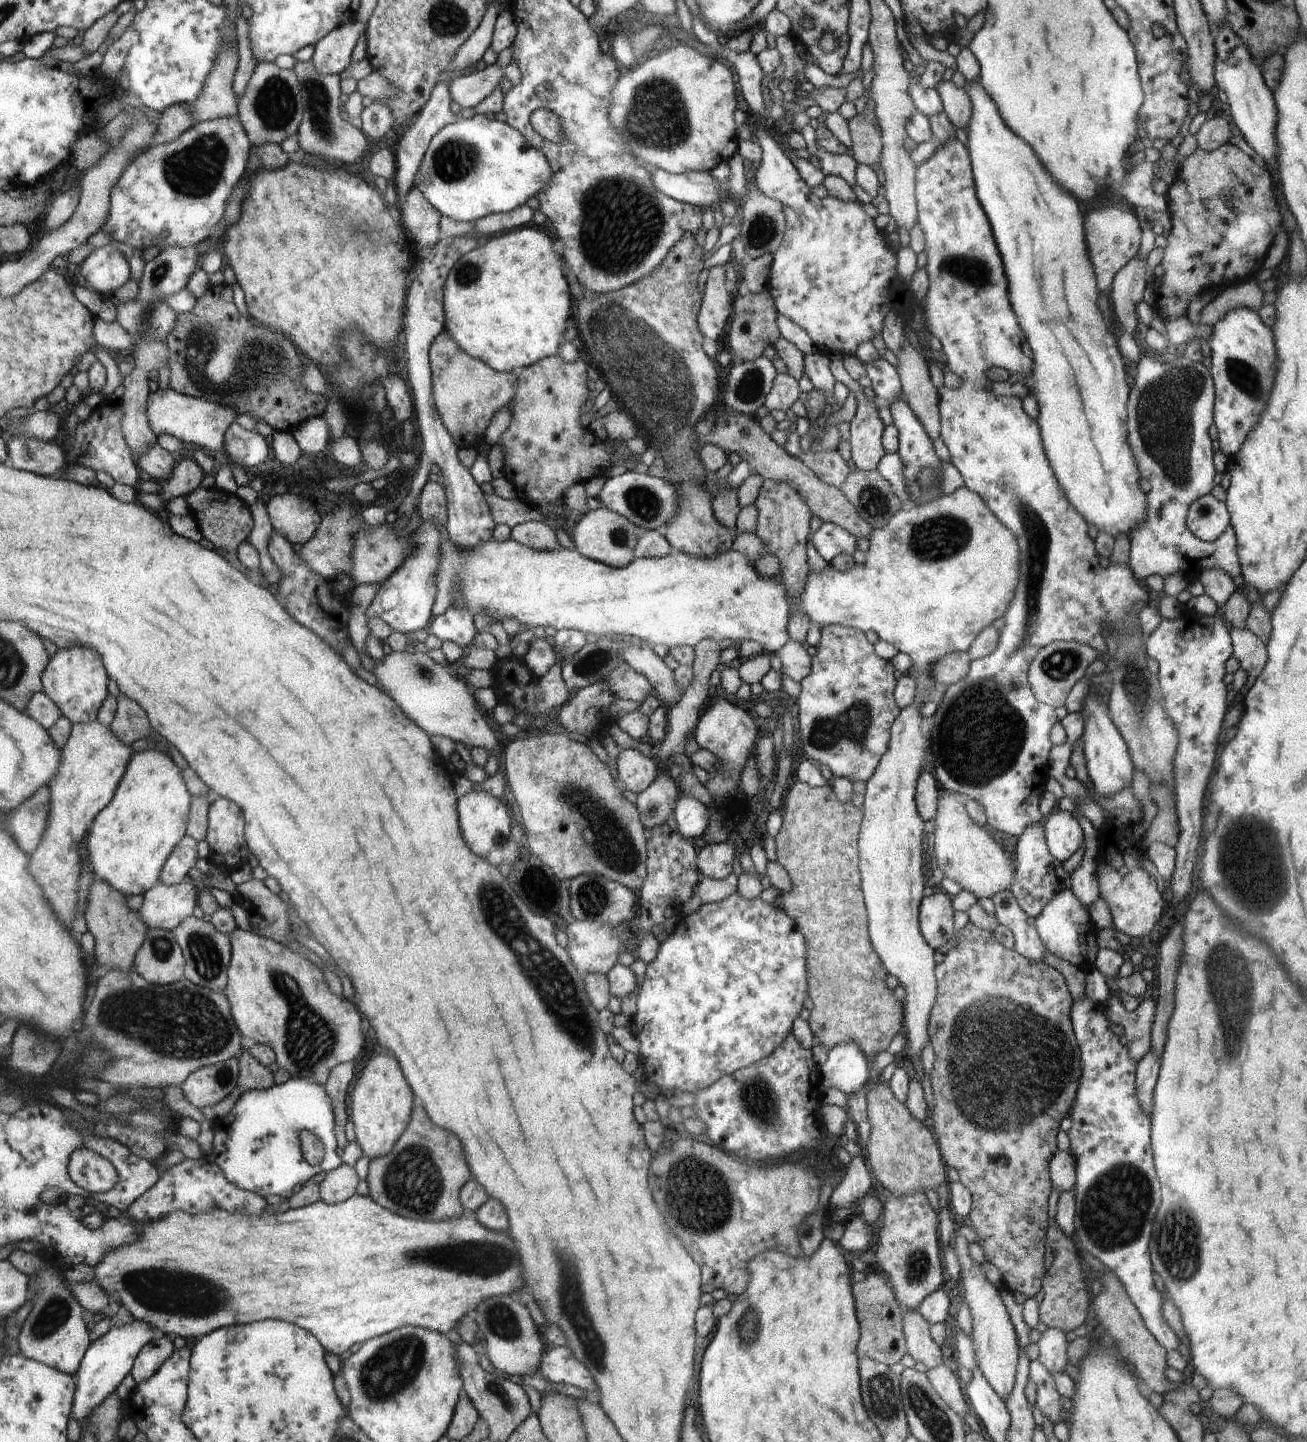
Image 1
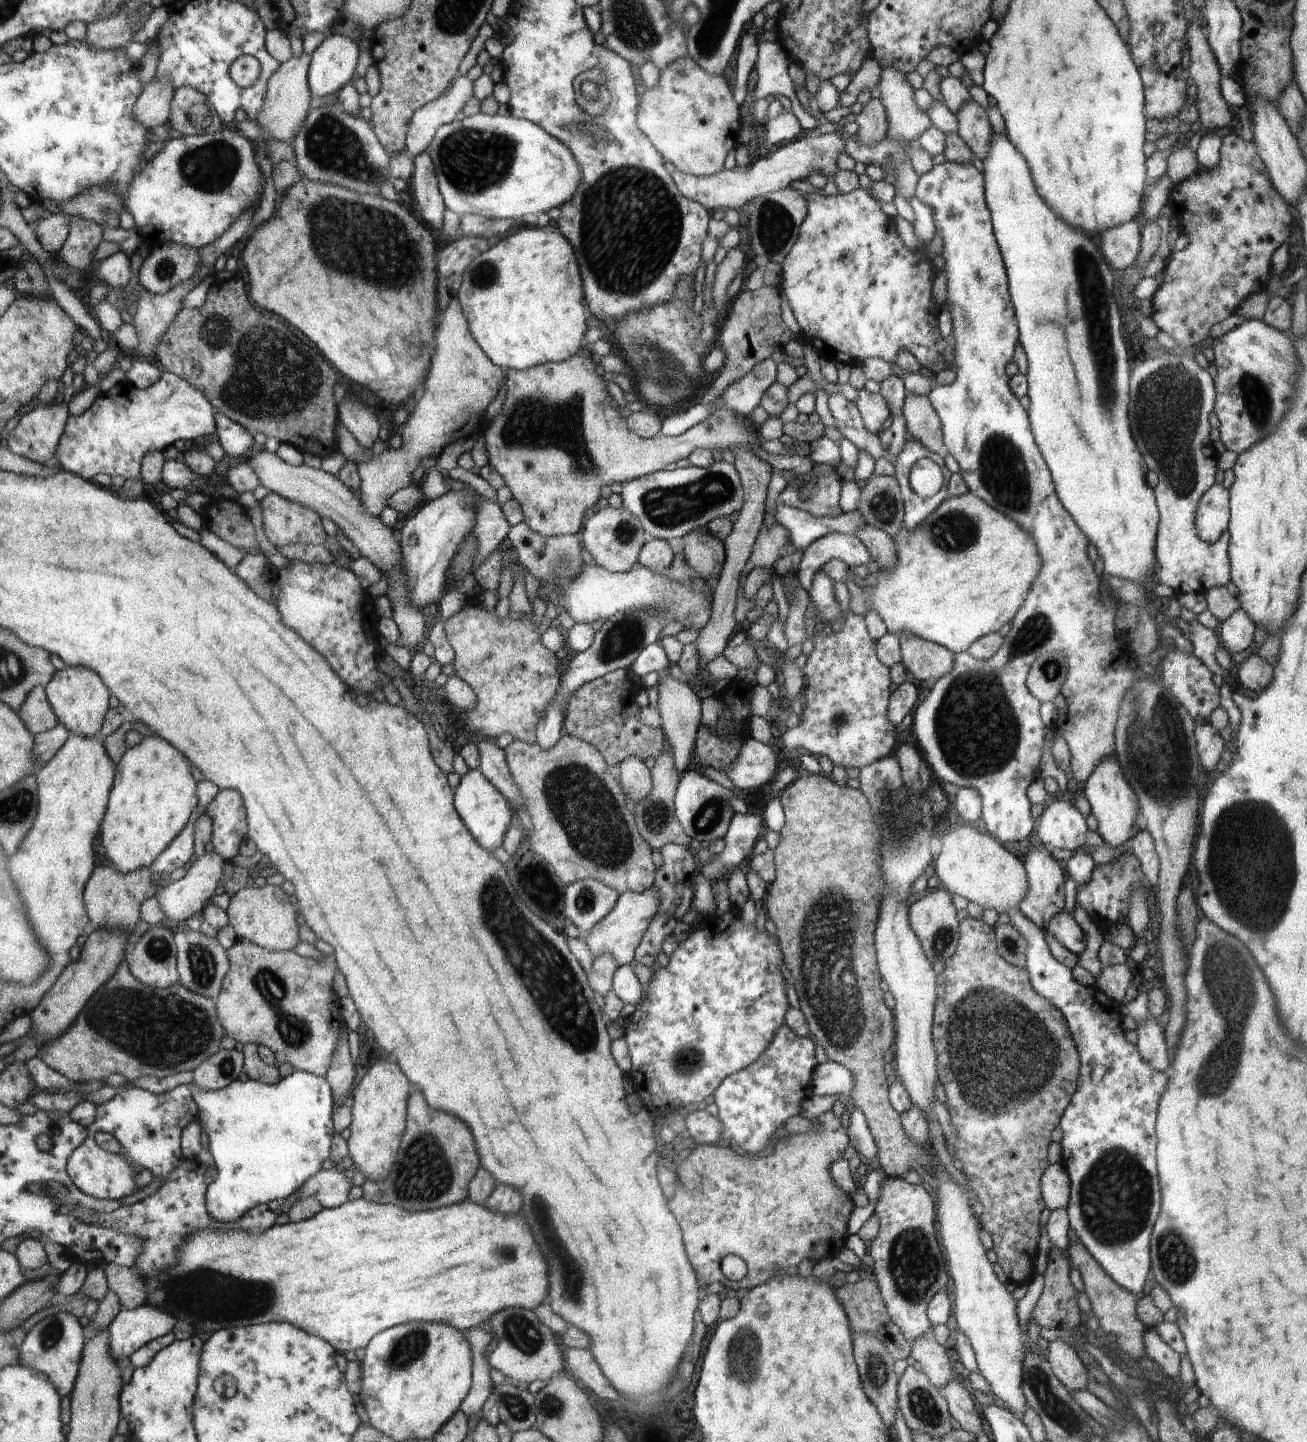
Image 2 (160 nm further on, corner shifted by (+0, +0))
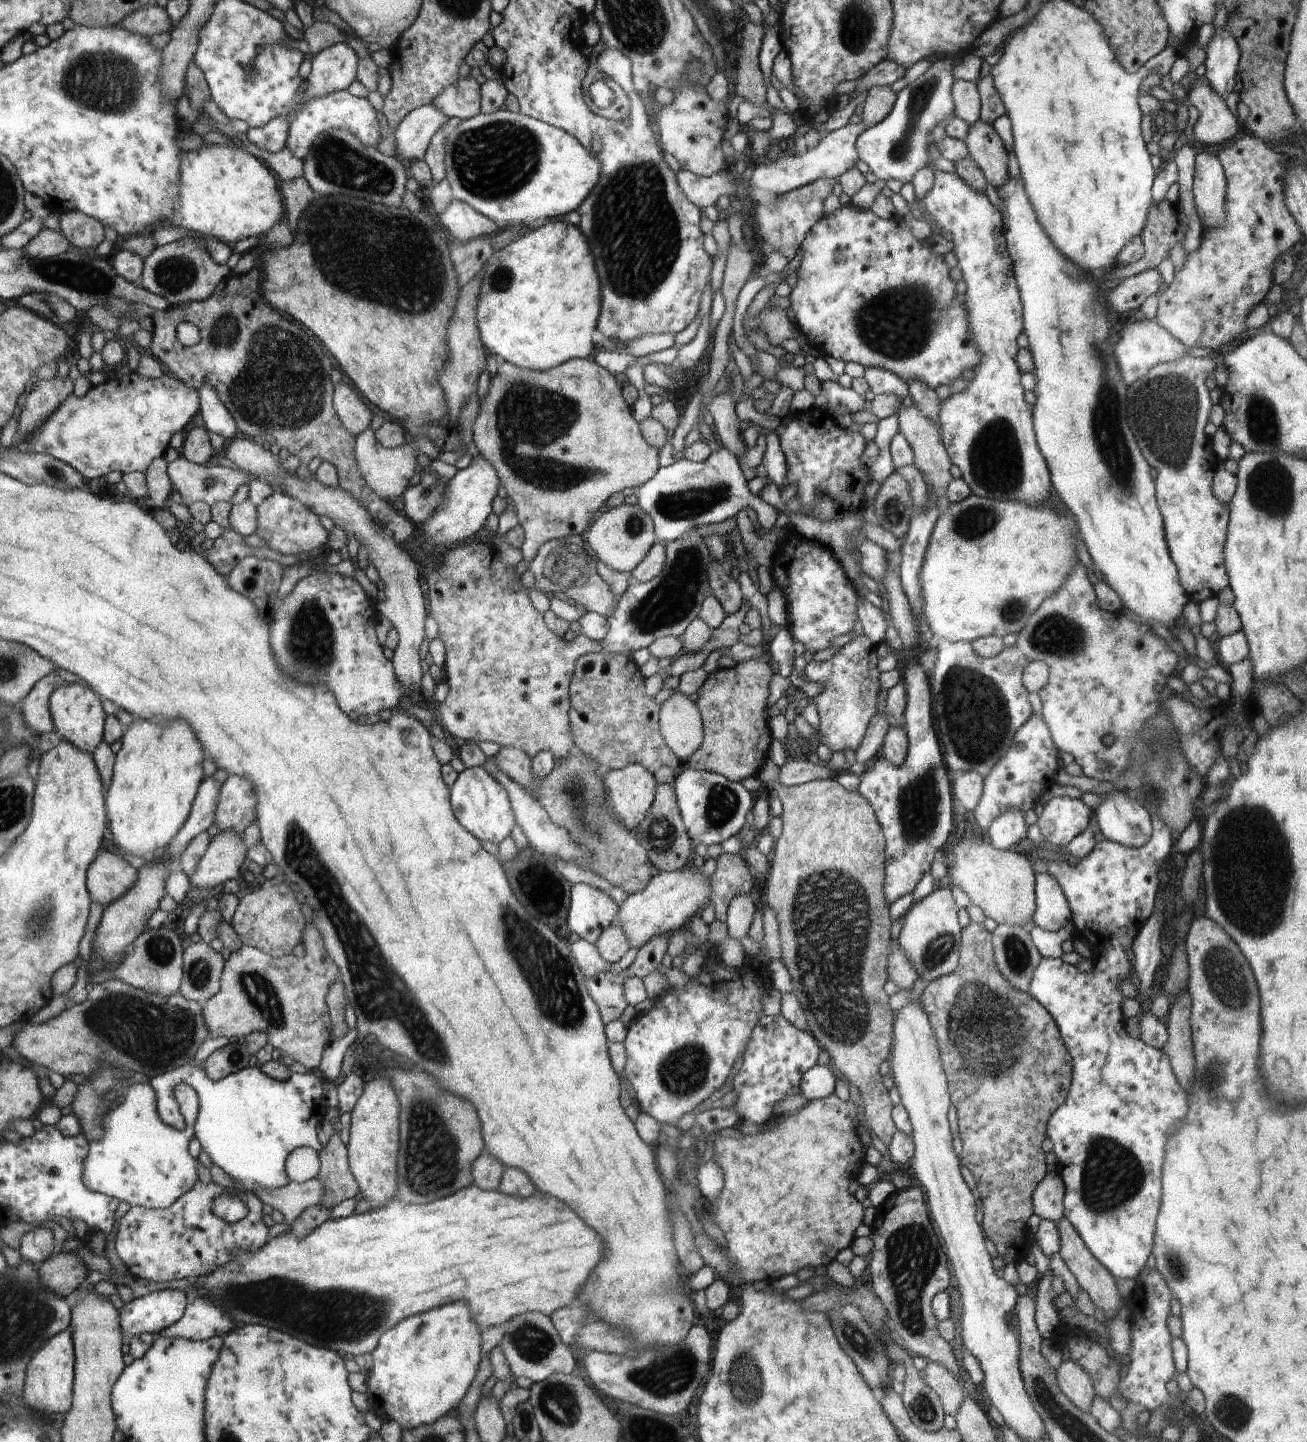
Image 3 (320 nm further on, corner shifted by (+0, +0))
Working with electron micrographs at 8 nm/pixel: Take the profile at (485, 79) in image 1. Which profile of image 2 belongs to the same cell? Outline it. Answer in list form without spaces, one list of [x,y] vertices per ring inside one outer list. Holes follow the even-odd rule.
[[[457,76],[452,86],[435,101],[416,110],[410,119],[405,138],[407,158],[413,160],[422,154],[434,140],[437,128],[454,121],[454,117],[473,96],[473,81],[467,76]]]

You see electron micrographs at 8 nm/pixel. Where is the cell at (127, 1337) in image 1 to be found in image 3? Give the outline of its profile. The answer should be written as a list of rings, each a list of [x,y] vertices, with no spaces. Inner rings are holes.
[[[164,1289],[151,1292],[124,1304],[119,1319],[124,1340],[132,1335],[154,1333],[176,1324],[183,1315],[189,1301],[189,1294],[179,1289]]]

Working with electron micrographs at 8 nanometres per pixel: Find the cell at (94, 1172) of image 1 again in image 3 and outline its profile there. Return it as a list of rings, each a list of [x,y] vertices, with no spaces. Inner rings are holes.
[[[134,1083],[122,1094],[124,1102],[105,1115],[102,1140],[89,1143],[83,1181],[91,1191],[117,1198],[131,1207],[168,1208],[199,1180],[196,1174],[199,1160],[188,1152],[199,1113],[197,1092],[187,1083],[175,1088],[174,1096],[186,1125],[183,1131],[174,1130],[160,1120],[150,1083]]]

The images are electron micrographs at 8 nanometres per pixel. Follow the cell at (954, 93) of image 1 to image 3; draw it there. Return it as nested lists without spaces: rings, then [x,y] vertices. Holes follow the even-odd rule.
[[[978,121],[970,125],[963,140],[976,166],[980,168],[988,184],[1002,189],[1009,179],[1007,150],[1002,139],[990,124]]]

